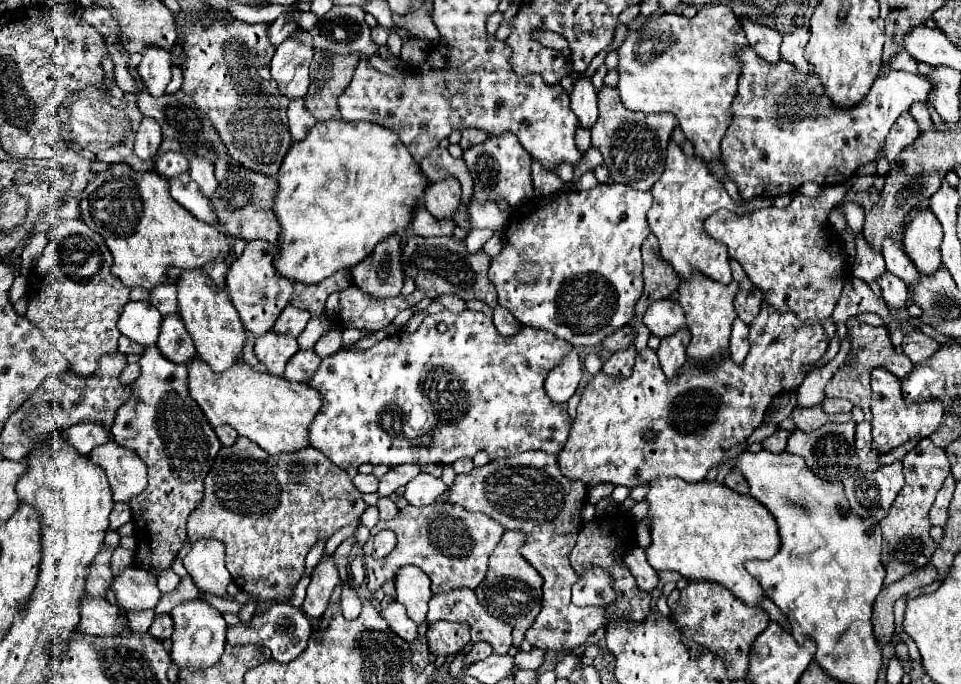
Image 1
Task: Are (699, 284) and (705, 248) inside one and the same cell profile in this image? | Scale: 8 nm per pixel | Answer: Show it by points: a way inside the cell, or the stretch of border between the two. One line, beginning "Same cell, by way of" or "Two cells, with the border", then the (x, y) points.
Two cells, with the border (681, 280), (690, 280), (690, 277), (695, 272), (700, 272), (702, 275), (706, 275), (706, 277), (723, 284), (731, 283), (733, 280)

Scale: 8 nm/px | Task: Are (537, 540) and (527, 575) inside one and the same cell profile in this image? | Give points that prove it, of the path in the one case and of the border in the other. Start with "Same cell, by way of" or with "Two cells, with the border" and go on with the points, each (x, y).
Two cells, with the border (505, 530), (520, 530), (525, 534), (525, 541), (520, 549), (520, 555), (543, 577), (542, 606), (538, 614)

